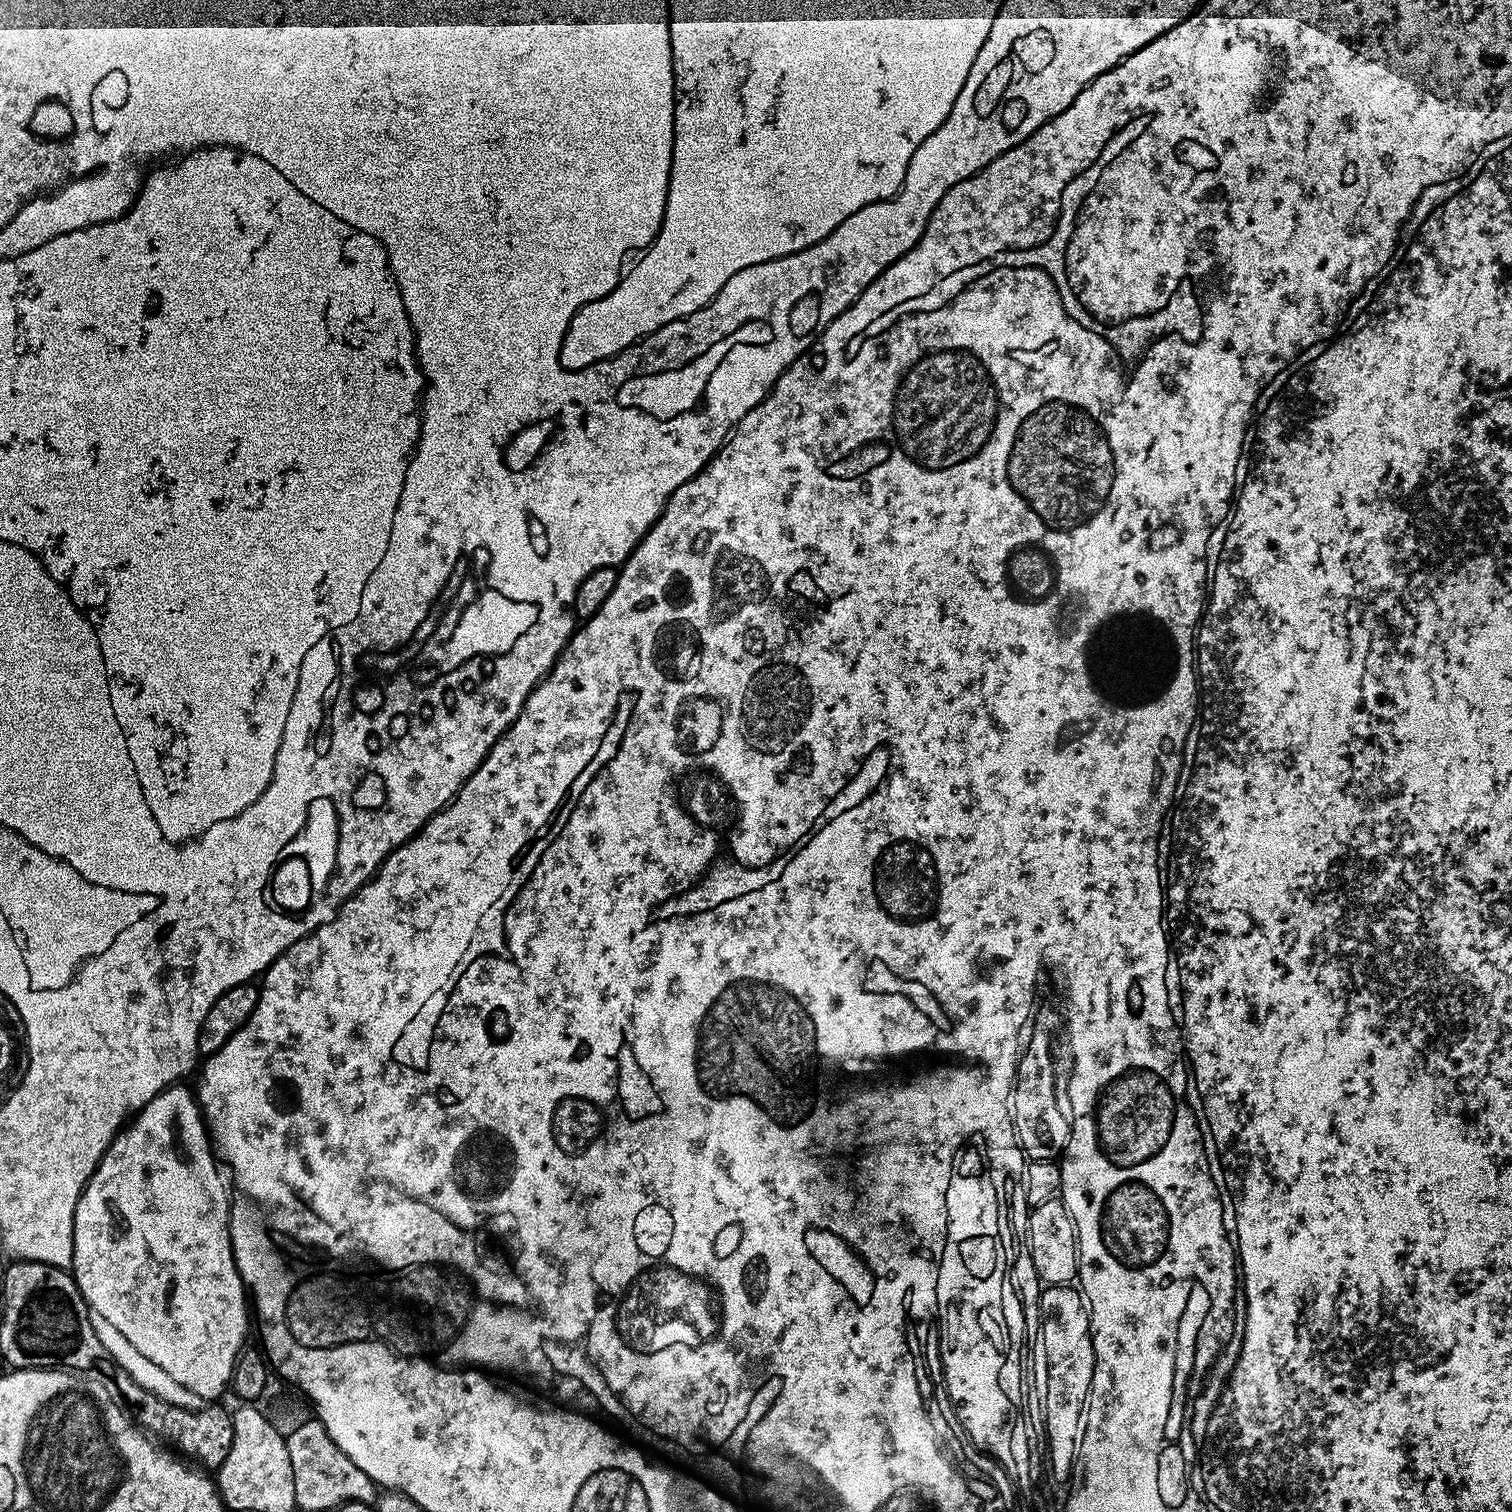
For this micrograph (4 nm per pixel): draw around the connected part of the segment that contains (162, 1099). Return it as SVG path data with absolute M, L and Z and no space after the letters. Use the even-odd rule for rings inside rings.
M173 1086L167 1088L165 1092L160 1092L152 1101L148 1103L145 1108L141 1108L139 1112L135 1113L134 1119L125 1127L116 1137L112 1140L112 1145L106 1150L106 1154L100 1159L100 1164L94 1170L94 1174L88 1180L88 1183L84 1185L84 1193L78 1198L78 1206L76 1207L76 1213L74 1214L74 1258L72 1259L72 1267L70 1269L70 1275L73 1280L76 1281L78 1290L82 1294L82 1298L88 1303L89 1309L92 1312L97 1312L108 1317L108 1320L116 1324L120 1331L124 1332L125 1336L128 1336L129 1340L132 1340L133 1344L136 1344L137 1348L140 1348L144 1355L152 1357L152 1360L156 1360L156 1365L161 1364L161 1367L167 1368L171 1373L171 1377L177 1389L183 1390L185 1393L191 1394L193 1397L198 1398L201 1396L201 1401L204 1402L216 1402L221 1398L220 1395L226 1392L226 1389L232 1383L232 1371L236 1365L236 1359L240 1357L242 1349L245 1347L246 1341L244 1341L244 1335L248 1332L248 1320L250 1324L250 1304L246 1299L246 1289L244 1287L244 1280L240 1277L240 1272L236 1269L236 1259L232 1253L232 1230L230 1227L230 1192L224 1189L224 1180L220 1177L220 1172L216 1169L218 1165L217 1157L214 1155L214 1145L209 1137L207 1127L204 1122L204 1115L200 1112L200 1104L196 1101L193 1089L180 1088L184 1086Z

